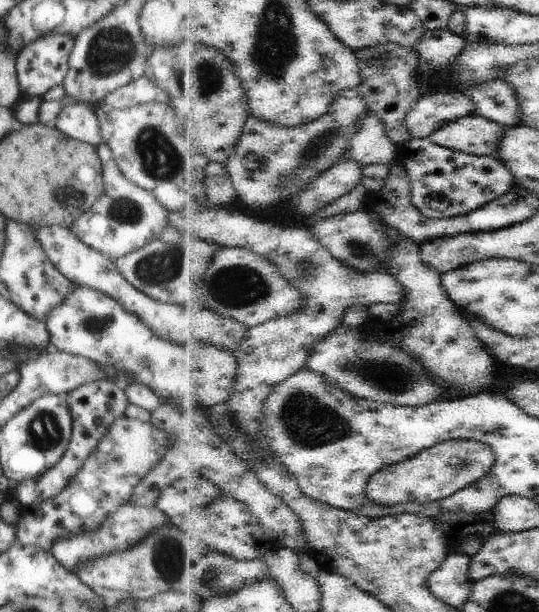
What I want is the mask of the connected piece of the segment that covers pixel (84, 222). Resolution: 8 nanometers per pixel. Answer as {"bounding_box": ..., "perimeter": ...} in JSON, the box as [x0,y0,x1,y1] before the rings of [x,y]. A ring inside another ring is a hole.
{"bounding_box":[70,143,169,261],"perimeter":[[[100,143],[97,146],[97,153],[102,162],[104,192],[94,206],[88,212],[84,212],[70,228],[82,242],[115,261],[160,238],[162,230],[169,226],[169,211],[162,208],[151,192],[132,184],[122,176],[107,144]]]}

